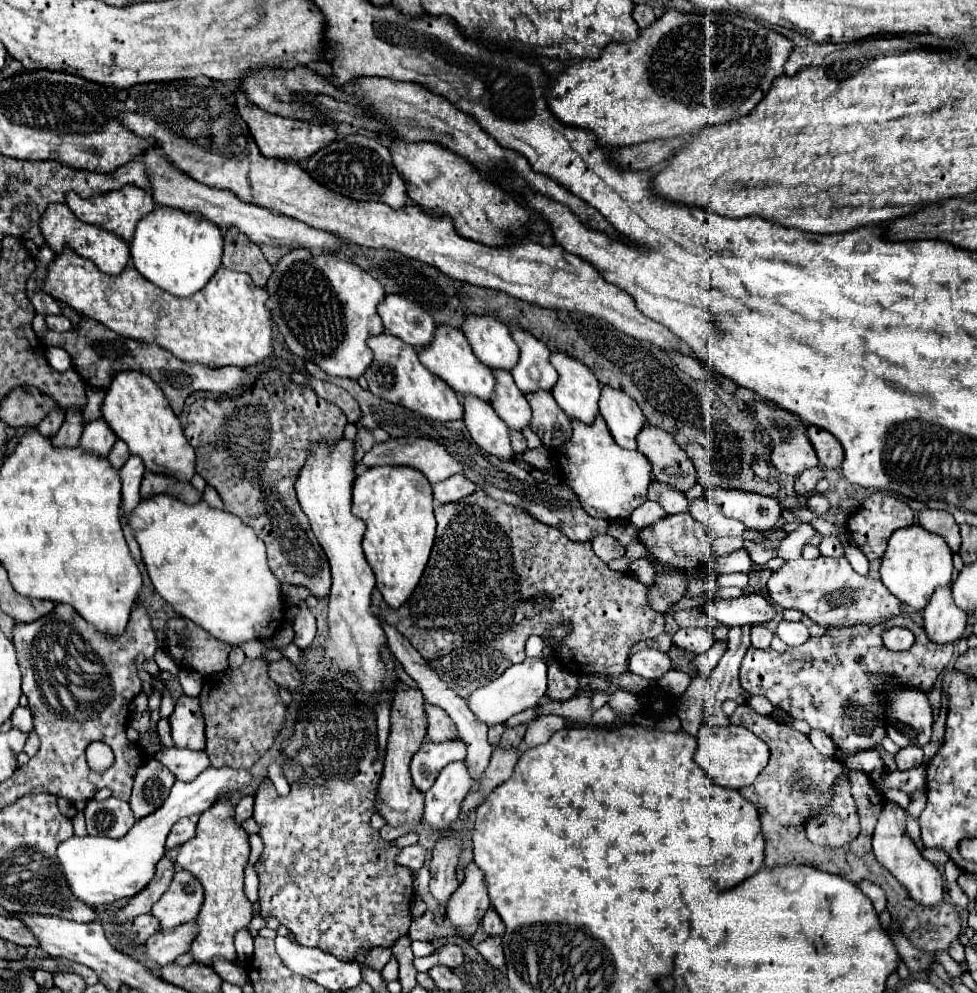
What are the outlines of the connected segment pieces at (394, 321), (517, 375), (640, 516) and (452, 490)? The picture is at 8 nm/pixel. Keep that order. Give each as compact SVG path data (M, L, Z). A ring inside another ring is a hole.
M386 295L378 303L378 315L382 317L384 329L412 347L422 347L432 341L436 323L430 315L416 303L404 299L402 295Z
M524 329L512 331L516 345L520 347L520 359L512 369L512 377L522 393L530 391L550 391L556 383L556 369L550 363L550 349L546 343L536 339Z
M642 503L632 515L630 515L630 521L638 527L638 531L642 531L642 527L648 527L650 523L662 519L666 515L666 511L662 511L662 507L658 507L658 503Z
M458 473L458 475L452 475L450 479L442 481L442 483L432 485L432 489L434 489L436 505L442 505L442 503L458 501L458 499L474 493L476 485L470 479L466 479L462 473Z

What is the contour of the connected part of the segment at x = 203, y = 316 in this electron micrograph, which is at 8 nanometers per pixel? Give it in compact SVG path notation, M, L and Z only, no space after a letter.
M64 247L64 251L48 265L42 289L80 315L100 321L118 335L148 343L154 341L182 361L194 361L206 367L246 367L272 355L272 319L264 305L268 293L256 287L246 273L234 273L220 267L198 293L190 297L174 297L160 287L154 287L132 265L120 275L110 277L100 273L90 259Z

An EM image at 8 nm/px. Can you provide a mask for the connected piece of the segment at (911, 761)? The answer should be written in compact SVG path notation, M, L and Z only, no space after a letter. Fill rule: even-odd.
M904 747L896 753L896 765L898 769L910 769L910 767L918 767L924 763L924 753L920 747Z

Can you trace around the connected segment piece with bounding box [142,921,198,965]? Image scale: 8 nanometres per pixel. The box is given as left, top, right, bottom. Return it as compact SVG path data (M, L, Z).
M196 921L178 925L174 929L166 929L156 933L154 937L148 939L148 943L142 947L144 955L154 959L158 965L168 965L172 963L178 955L186 953L198 935Z

